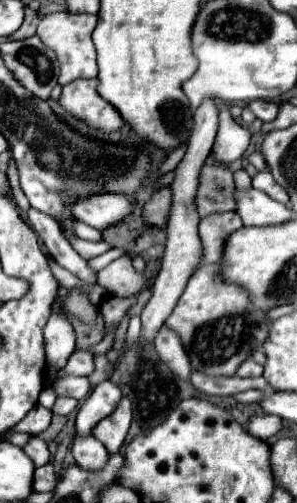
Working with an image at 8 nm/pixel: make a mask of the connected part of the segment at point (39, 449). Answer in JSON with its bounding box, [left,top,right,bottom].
[23,435,49,467]

